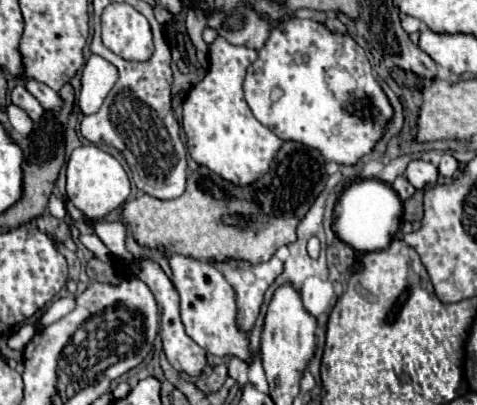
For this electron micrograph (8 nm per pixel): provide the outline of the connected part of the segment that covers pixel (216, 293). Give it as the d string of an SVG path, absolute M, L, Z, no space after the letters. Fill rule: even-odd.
M167 252L169 266L173 272L173 284L181 296L181 320L185 324L187 334L209 354L215 356L237 356L241 360L249 360L249 338L235 324L237 308L235 308L235 290L225 280L225 276L211 266L209 262L195 260L191 256Z

